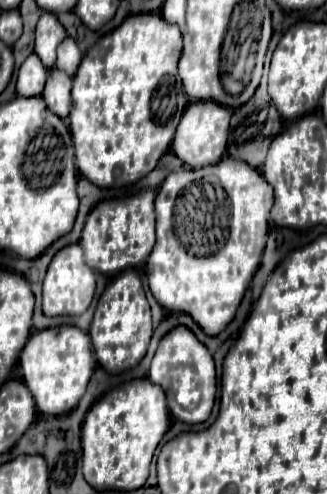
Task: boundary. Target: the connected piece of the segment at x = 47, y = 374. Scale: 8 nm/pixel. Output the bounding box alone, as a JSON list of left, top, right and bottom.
[21,326,95,416]

